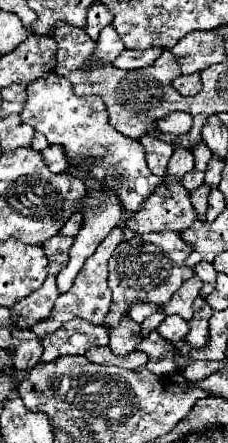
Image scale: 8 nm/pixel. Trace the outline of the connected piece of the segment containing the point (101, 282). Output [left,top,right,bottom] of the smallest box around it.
[31,226,125,338]

